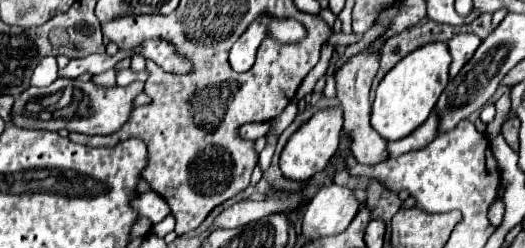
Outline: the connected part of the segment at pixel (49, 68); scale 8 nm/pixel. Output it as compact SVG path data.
M47 56L39 62L31 76L31 86L49 86L58 77L58 65L54 56Z

